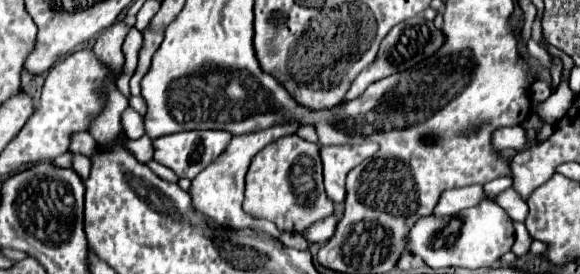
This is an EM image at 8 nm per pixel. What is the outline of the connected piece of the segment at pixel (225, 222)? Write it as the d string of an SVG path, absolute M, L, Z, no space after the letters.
M284 124L284 126L274 126L256 134L246 134L246 136L234 136L230 146L220 154L220 158L216 158L210 166L206 166L194 180L190 186L190 198L192 198L192 206L194 210L202 212L202 216L214 220L220 226L230 226L234 230L238 228L256 228L262 230L274 238L280 238L280 230L268 222L268 220L254 220L248 214L242 212L242 198L244 198L244 176L248 172L250 160L262 150L266 148L270 142L278 140L280 136L290 136L298 130L298 124Z

